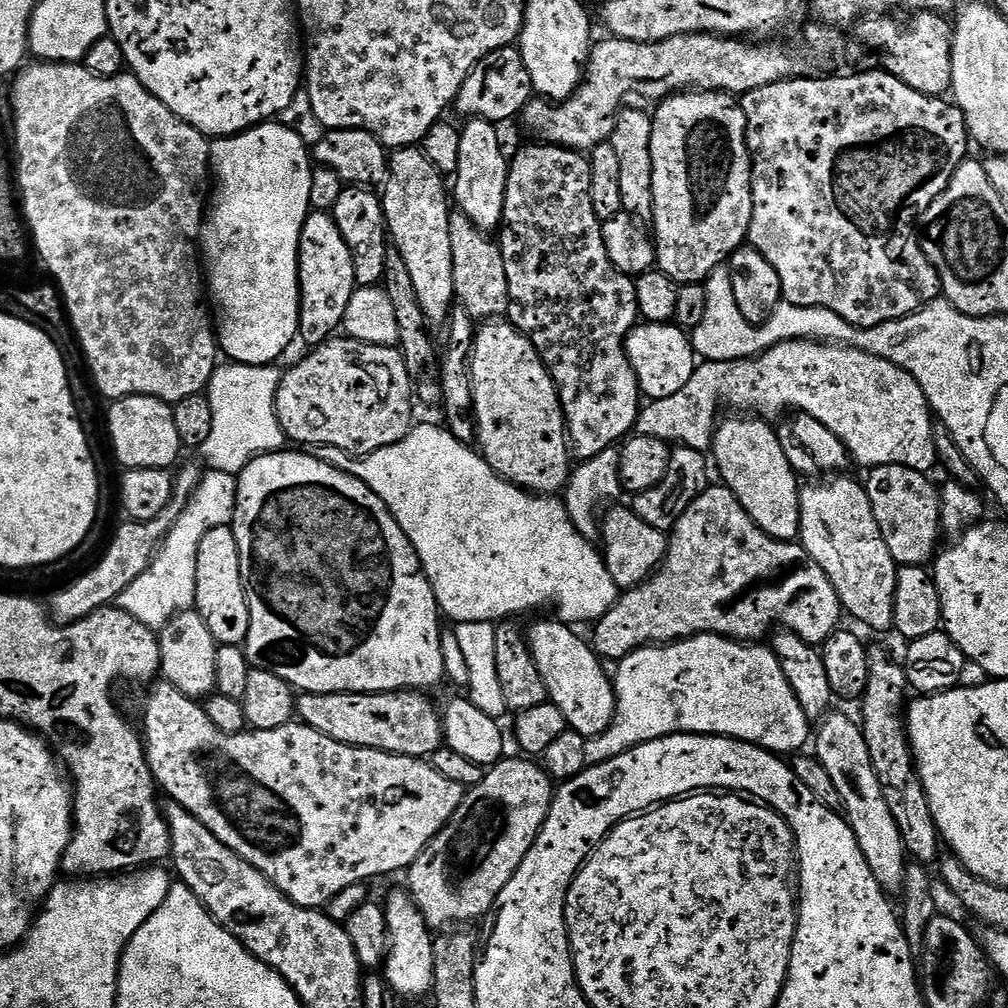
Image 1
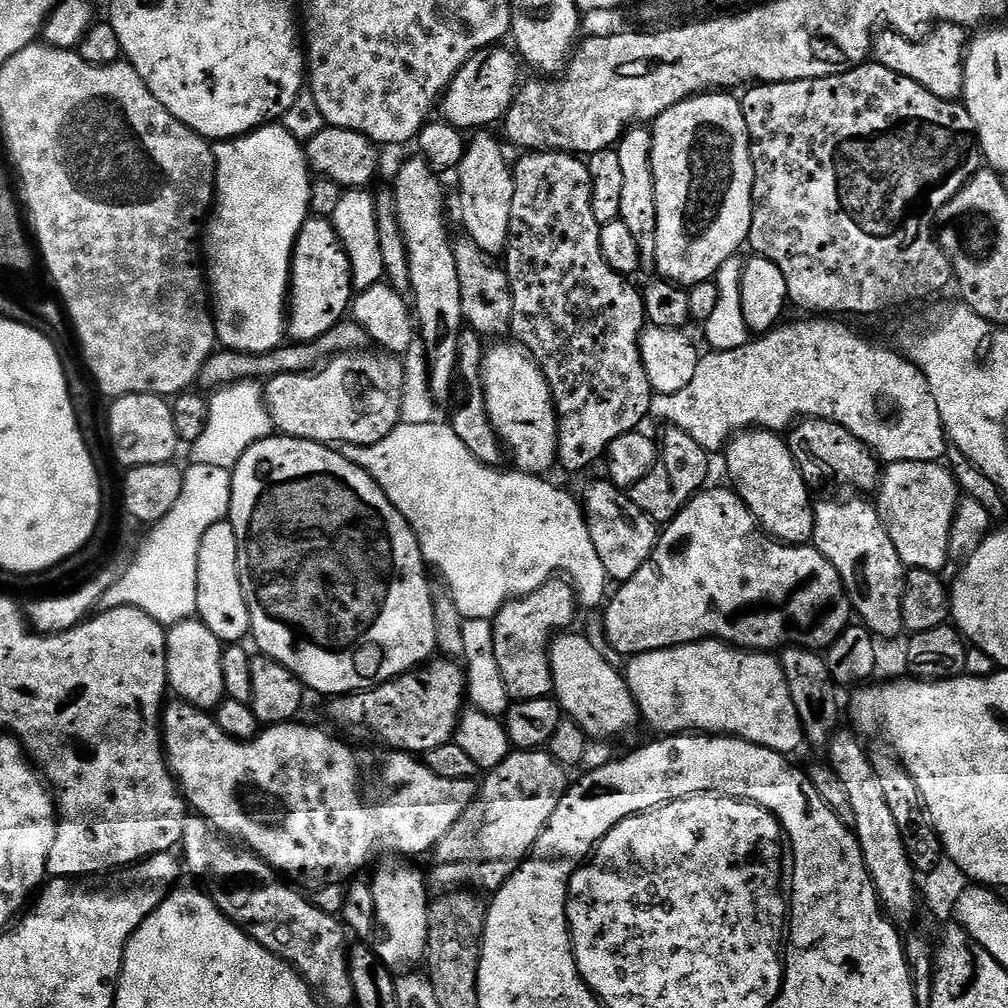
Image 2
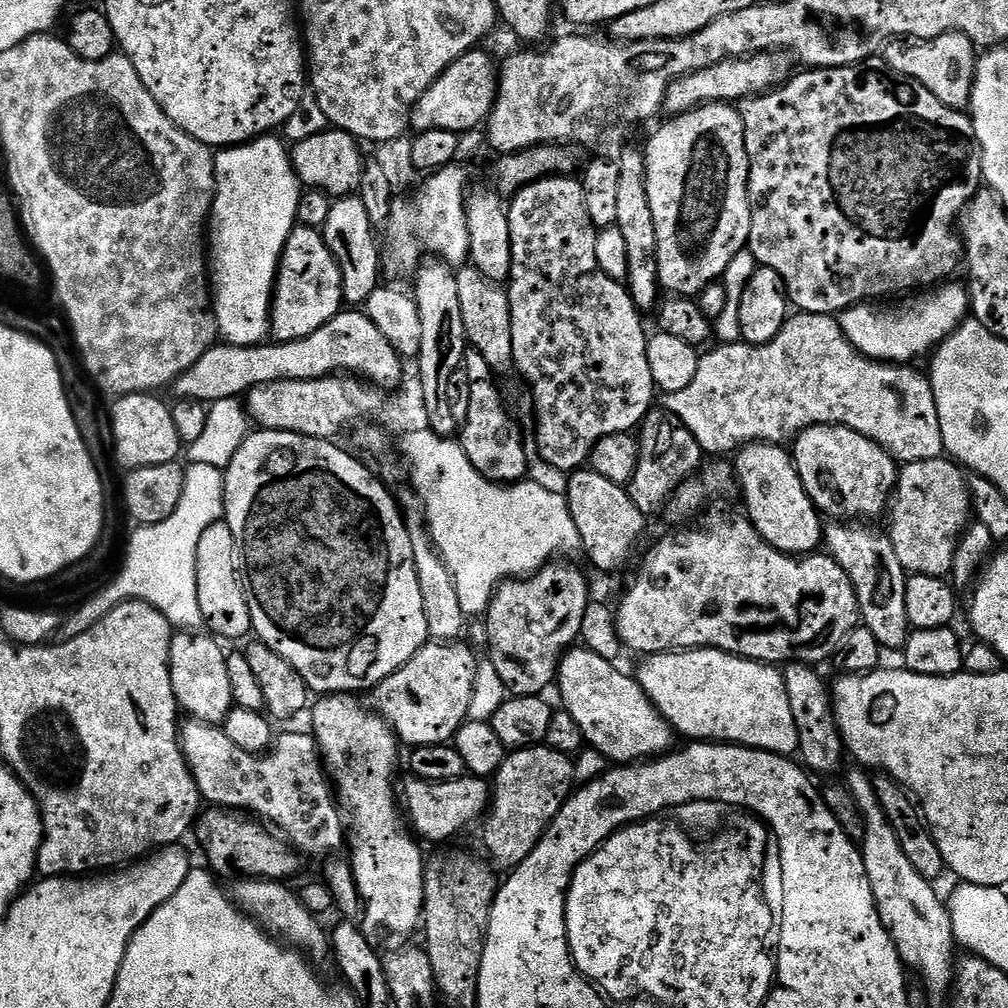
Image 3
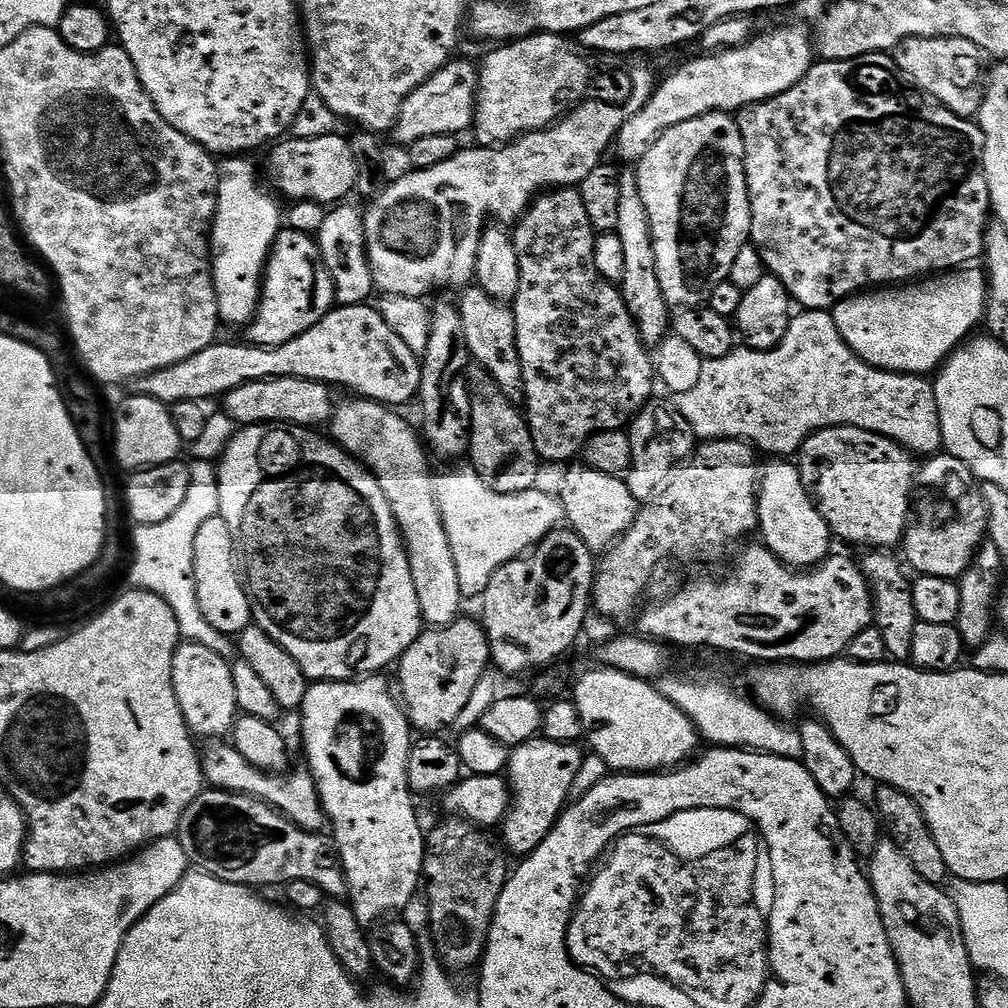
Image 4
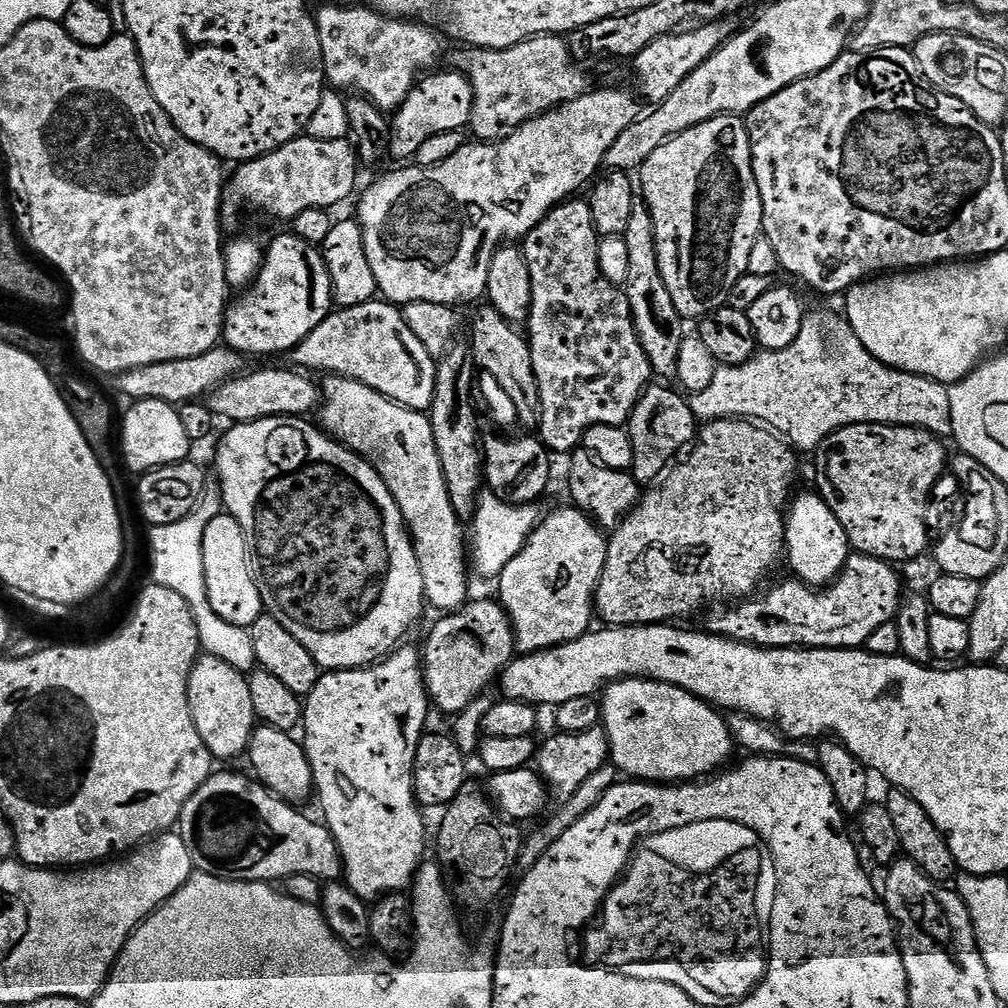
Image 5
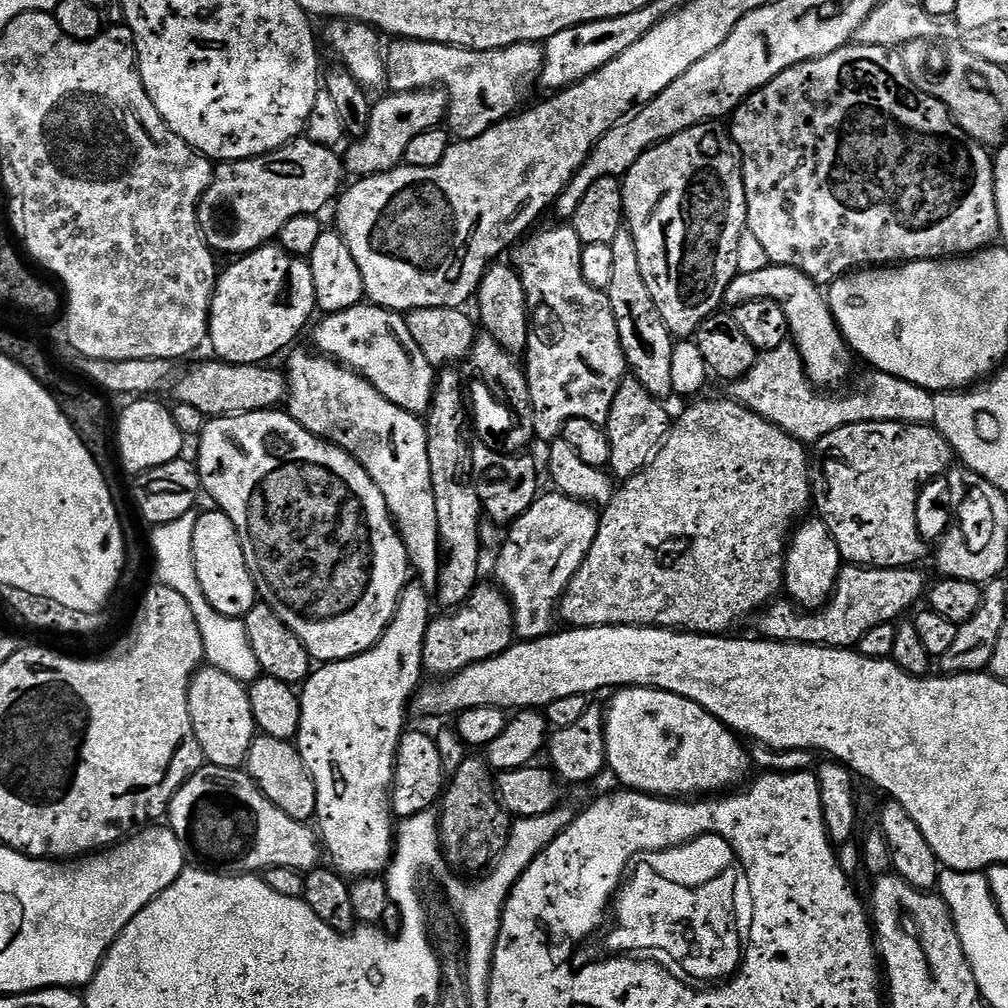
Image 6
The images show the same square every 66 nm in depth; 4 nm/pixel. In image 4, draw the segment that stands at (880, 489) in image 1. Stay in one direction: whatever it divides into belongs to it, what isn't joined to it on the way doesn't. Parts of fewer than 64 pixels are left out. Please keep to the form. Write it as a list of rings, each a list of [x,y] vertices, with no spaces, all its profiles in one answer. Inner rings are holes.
[[[939,454],[933,460],[928,460],[918,472],[919,487],[932,488],[932,493],[920,504],[920,509],[915,509],[914,519],[910,527],[904,533],[902,549],[903,559],[912,563],[913,573],[934,578],[946,578],[959,581],[972,566],[972,560],[976,557],[976,550],[985,539],[988,530],[988,509],[984,507],[984,496],[980,493],[978,483],[972,471],[964,467],[964,463],[958,458],[947,454]]]

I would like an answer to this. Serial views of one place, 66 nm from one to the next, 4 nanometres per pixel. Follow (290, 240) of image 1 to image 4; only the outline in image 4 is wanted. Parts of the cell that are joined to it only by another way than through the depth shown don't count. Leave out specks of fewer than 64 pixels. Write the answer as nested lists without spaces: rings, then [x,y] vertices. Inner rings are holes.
[[[228,158],[219,165],[216,219],[212,222],[210,243],[216,301],[225,325],[251,324],[260,307],[264,269],[276,235],[282,230],[281,201],[265,188],[260,185],[260,176],[248,158]]]

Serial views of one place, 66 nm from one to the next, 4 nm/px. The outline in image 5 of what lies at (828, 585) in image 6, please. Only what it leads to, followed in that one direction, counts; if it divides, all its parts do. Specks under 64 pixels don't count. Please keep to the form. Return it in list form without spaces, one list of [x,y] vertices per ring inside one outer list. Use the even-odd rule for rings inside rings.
[[[804,492],[796,501],[791,501],[792,509],[790,504],[782,524],[782,544],[788,547],[788,564],[795,579],[805,586],[826,586],[848,561],[850,545],[824,497],[812,492]]]

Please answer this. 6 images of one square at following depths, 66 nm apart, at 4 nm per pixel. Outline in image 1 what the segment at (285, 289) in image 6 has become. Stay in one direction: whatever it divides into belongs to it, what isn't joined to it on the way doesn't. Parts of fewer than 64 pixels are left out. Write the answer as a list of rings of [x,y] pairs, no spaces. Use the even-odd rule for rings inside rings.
[[[309,211],[300,235],[300,331],[299,339],[305,340],[308,346],[324,343],[335,337],[343,325],[346,306],[354,290],[358,287],[354,278],[354,258],[350,254],[350,246],[346,246],[346,238],[342,238],[342,230],[338,230],[336,219],[326,212]]]

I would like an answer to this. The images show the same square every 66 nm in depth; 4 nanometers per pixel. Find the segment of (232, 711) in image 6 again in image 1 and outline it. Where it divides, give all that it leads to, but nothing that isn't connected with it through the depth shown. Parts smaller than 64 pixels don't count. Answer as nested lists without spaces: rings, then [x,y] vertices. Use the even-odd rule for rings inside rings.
[[[195,610],[179,612],[171,616],[165,628],[159,629],[160,637],[160,672],[163,679],[173,684],[179,692],[193,698],[207,698],[216,692],[217,642],[210,634],[210,626]]]

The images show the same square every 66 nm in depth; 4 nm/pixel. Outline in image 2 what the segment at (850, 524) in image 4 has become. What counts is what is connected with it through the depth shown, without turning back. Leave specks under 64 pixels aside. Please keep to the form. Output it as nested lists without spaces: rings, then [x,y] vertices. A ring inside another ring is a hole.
[[[801,419],[787,433],[786,439],[790,454],[795,458],[796,465],[800,467],[804,481],[809,486],[816,486],[823,482],[824,476],[832,475],[834,479],[857,488],[860,491],[857,493],[868,494],[880,483],[882,468],[877,457],[862,441],[854,438],[850,430],[846,430],[841,424],[834,423],[833,420]]]

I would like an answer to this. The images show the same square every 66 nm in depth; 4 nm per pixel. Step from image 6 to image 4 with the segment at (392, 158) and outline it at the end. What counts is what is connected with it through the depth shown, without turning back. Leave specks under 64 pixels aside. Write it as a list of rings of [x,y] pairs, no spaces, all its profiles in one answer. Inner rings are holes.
[[[453,58],[436,76],[418,86],[402,102],[402,110],[396,119],[394,137],[401,146],[418,142],[418,138],[430,138],[434,134],[461,134],[473,127],[476,118],[476,92],[480,89],[480,74],[475,63]]]

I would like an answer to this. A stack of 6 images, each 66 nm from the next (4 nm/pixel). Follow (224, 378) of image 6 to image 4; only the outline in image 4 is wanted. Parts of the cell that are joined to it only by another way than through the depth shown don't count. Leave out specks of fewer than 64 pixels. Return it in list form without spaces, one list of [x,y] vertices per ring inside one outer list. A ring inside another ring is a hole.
[[[274,378],[246,382],[238,390],[230,390],[222,397],[223,411],[233,422],[240,426],[250,424],[282,424],[285,426],[327,425],[334,411],[333,389],[317,380],[302,378]]]

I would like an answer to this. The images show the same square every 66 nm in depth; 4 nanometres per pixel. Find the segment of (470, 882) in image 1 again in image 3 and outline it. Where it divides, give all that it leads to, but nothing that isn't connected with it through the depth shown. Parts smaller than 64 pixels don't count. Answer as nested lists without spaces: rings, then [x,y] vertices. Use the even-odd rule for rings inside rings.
[[[547,746],[509,751],[494,777],[494,787],[490,792],[490,811],[482,820],[484,848],[489,852],[487,855],[491,863],[497,869],[517,868],[536,849],[544,831],[573,791],[573,757]]]

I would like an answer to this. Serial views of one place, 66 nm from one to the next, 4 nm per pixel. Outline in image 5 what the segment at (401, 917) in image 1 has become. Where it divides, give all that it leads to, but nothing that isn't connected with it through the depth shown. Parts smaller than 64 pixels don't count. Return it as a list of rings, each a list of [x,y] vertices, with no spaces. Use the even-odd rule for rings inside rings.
[[[397,647],[389,652],[384,659],[377,660],[376,663],[368,665],[367,668],[341,668],[325,671],[302,704],[302,733],[304,732],[302,743],[312,767],[315,795],[317,797],[320,795],[320,808],[324,811],[322,820],[323,823],[327,824],[332,837],[336,839],[336,846],[340,851],[342,872],[346,877],[348,887],[352,888],[354,894],[360,896],[361,900],[365,902],[372,902],[379,897],[387,896],[389,893],[399,893],[401,890],[407,889],[418,870],[422,860],[420,854],[424,850],[424,820],[420,817],[421,809],[417,807],[417,802],[412,794],[410,765],[413,749],[410,747],[410,740],[408,744],[408,727],[416,728],[419,726],[420,719],[427,714],[428,708],[430,709],[430,701],[422,679],[421,655],[417,649],[415,652],[412,648],[404,647]]]

